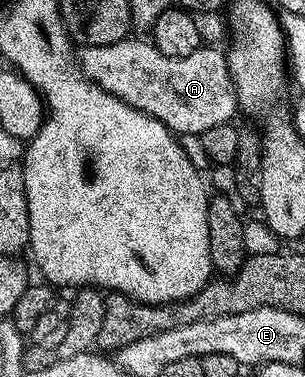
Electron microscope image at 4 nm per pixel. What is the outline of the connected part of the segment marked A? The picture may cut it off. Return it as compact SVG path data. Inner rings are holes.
M125 39L118 43L106 43L105 45L84 45L79 50L78 60L85 77L93 81L99 89L105 89L116 97L121 97L126 104L150 114L158 119L166 128L179 135L178 140L182 151L194 163L194 167L201 171L213 168L210 155L206 155L202 147L201 133L210 131L210 127L229 124L232 116L237 116L236 84L232 81L232 75L228 70L228 58L223 52L219 53L216 47L201 47L194 51L194 55L185 57L171 57L162 55L158 47L151 40L132 41Z

